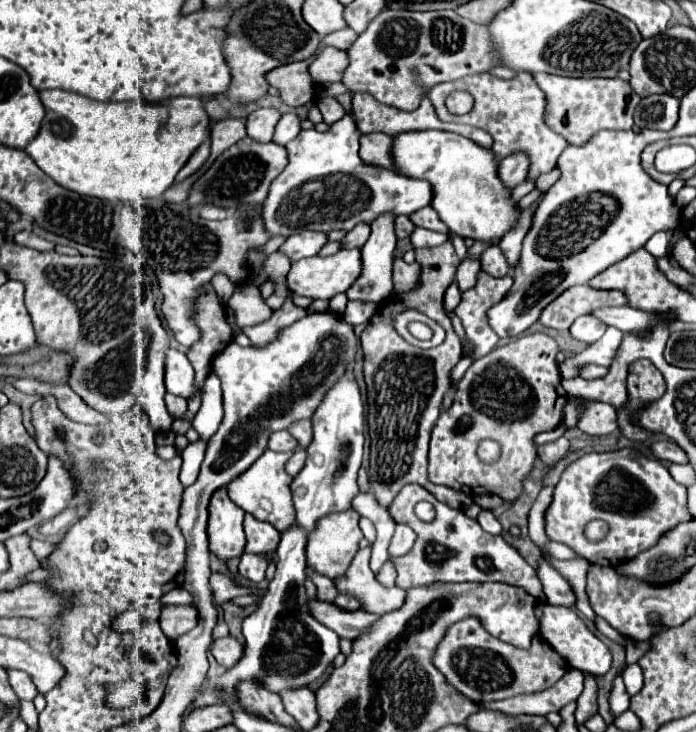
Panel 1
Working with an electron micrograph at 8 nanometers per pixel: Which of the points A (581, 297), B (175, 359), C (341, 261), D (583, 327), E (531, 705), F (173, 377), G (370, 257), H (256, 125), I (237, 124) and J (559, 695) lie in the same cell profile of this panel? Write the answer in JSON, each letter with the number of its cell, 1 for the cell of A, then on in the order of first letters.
{"A":1,"B":2,"C":3,"D":4,"E":5,"F":2,"G":6,"H":7,"I":8,"J":5}

